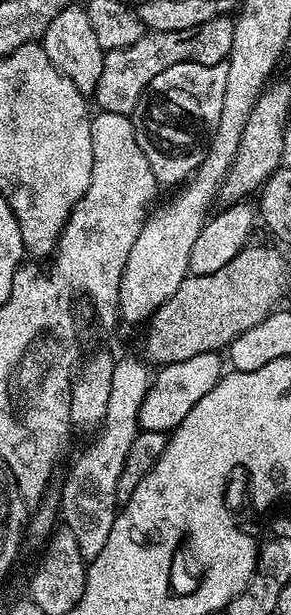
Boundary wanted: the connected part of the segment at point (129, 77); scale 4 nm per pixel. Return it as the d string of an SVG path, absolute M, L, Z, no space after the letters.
M220 16L186 32L152 30L144 33L143 38L137 40L132 46L106 51L101 64L101 80L97 80L93 102L96 102L99 110L105 112L134 115L135 107L143 97L147 85L157 76L161 76L165 68L182 62L193 64L226 62L231 56L234 31L234 21L230 17Z

